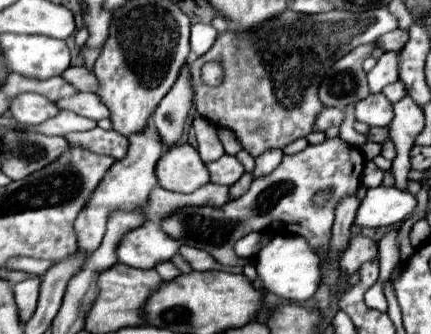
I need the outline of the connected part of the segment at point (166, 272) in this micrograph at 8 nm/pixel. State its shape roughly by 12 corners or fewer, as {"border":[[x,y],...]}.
{"border":[[173,262],[157,264],[163,280],[175,280],[181,274]]}

